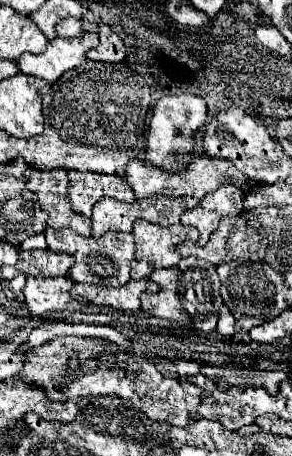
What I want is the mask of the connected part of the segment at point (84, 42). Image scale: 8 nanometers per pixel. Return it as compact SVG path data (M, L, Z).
M87 32L83 38L55 38L43 54L19 56L17 66L23 74L31 74L53 84L63 72L85 64L85 54L95 46L95 42L95 32Z

